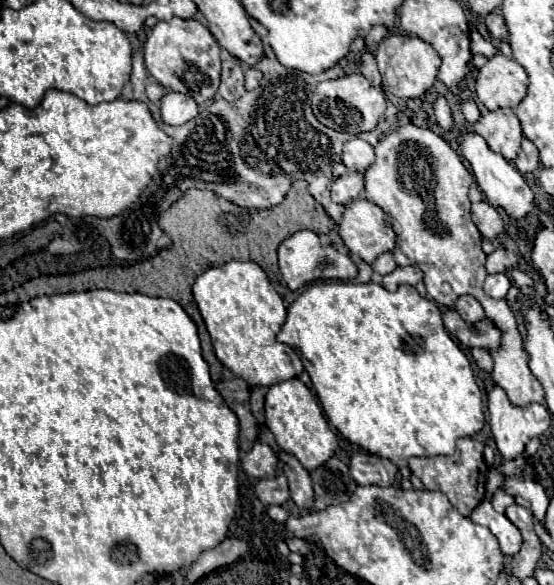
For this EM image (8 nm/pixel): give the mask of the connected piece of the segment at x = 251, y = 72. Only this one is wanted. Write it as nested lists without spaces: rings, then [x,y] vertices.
[[[247,67],[247,69],[245,69],[245,89],[247,89],[247,91],[253,91],[253,89],[259,85],[261,77],[263,77],[263,73],[261,73],[259,69]]]

